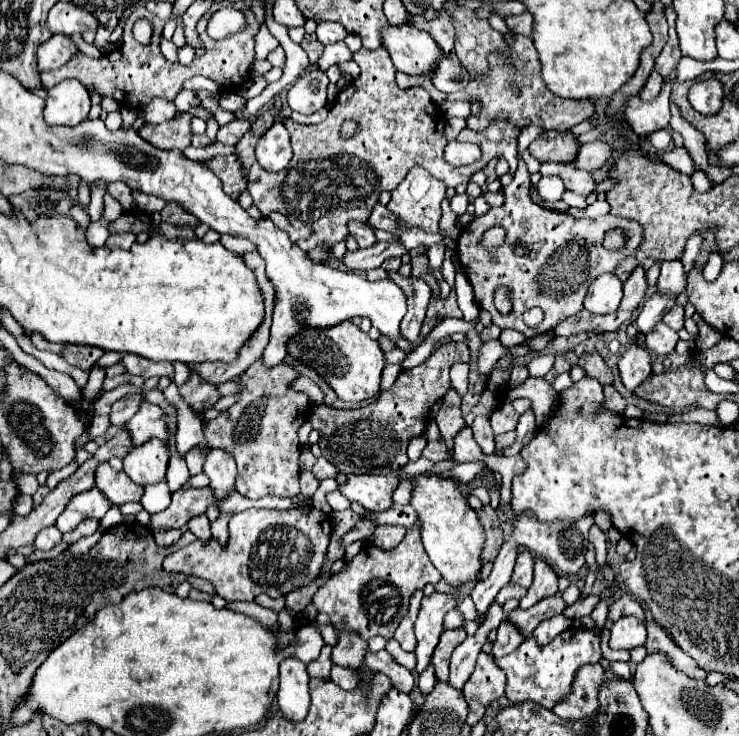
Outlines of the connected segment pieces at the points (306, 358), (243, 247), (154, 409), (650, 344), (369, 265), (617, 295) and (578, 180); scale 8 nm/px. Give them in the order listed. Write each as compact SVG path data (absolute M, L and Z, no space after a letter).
M343 321L325 329L301 329L295 337L289 339L287 355L315 369L341 401L361 403L365 399L373 399L379 391L381 371L385 365L383 351L379 349L379 343L363 333L353 321Z
M223 235L221 239L219 239L219 243L225 247L225 249L229 249L229 251L233 251L233 253L237 253L239 257L243 257L243 253L249 253L249 251L255 251L255 245L249 241L249 239L245 239L245 237L233 237L233 235Z
M141 401L137 413L125 423L125 429L131 435L133 445L143 445L151 437L159 437L167 441L167 427L163 419L163 411L157 405Z
M663 321L655 325L653 331L647 333L645 345L649 351L653 351L655 355L669 355L675 349L675 343L679 341L677 333L673 329L669 329Z
M381 241L369 249L347 251L341 261L351 271L369 271L375 267L381 267L383 261L393 259L393 257L403 257L405 253L407 249L401 241Z
M605 273L597 277L593 285L589 285L583 305L589 313L607 315L617 311L621 297L623 297L623 283L613 273Z
M541 163L541 175L559 175L565 183L565 189L583 197L587 197L597 185L589 171L581 171L563 163Z

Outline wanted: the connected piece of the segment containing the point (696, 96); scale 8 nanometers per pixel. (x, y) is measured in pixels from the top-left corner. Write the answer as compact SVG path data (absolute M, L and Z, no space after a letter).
M717 79L695 81L687 93L691 107L703 115L715 115L721 109L723 85Z

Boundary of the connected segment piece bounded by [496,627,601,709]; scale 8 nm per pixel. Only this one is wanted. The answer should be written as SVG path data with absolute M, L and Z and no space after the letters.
M567 629L559 637L555 637L549 645L541 647L533 637L527 637L513 653L496 660L497 665L507 675L507 689L505 695L513 703L521 701L535 701L547 709L553 709L559 701L563 701L573 685L573 677L581 665L597 663L601 659L599 647L599 633L593 629Z

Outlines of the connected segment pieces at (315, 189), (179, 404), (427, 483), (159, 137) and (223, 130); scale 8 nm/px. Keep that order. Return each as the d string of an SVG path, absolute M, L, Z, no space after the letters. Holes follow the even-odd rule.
M383 47L375 51L361 49L353 55L353 61L361 67L361 77L339 93L339 99L323 123L305 127L291 119L283 121L291 133L293 145L293 159L289 167L279 173L271 173L255 163L247 177L253 205L261 211L263 219L271 211L279 211L293 227L311 229L311 237L307 241L297 241L303 251L309 251L319 243L333 247L337 241L345 241L349 235L347 223L365 223L379 201L379 193L393 191L415 165L423 165L447 187L467 183L471 175L481 171L493 157L503 157L509 163L509 173L515 173L517 139L521 133L517 125L495 119L489 123L489 129L483 131L471 131L465 127L457 139L479 145L483 153L477 163L453 167L443 157L443 149L449 143L445 137L445 121L429 93L421 87L399 89L395 83L395 67ZM345 119L355 119L359 123L359 133L351 139L339 137L339 129Z
M171 383L163 395L177 409L177 435L175 435L177 437L177 451L181 455L185 455L189 449L193 449L197 445L209 447L209 443L203 437L203 425L201 425L199 415L193 409L189 409L189 405L183 401L177 391L177 385Z
M439 475L433 477L413 477L415 483L411 505L415 507L421 519L421 537L423 547L443 575L443 579L451 587L461 587L467 581L475 581L481 569L481 551L485 543L485 531L479 523L477 513L467 505L467 499L461 495L459 487L453 479L441 479Z
M201 105L189 109L187 113L181 113L177 117L173 117L171 121L153 125L153 123L145 123L137 133L151 143L157 149L183 149L191 145L191 119L200 117L203 119L213 118L213 115Z
M235 117L231 123L227 125L221 125L219 127L219 133L215 137L217 143L223 143L223 145L237 145L237 141L243 137L243 133L251 127L251 123L243 117Z

